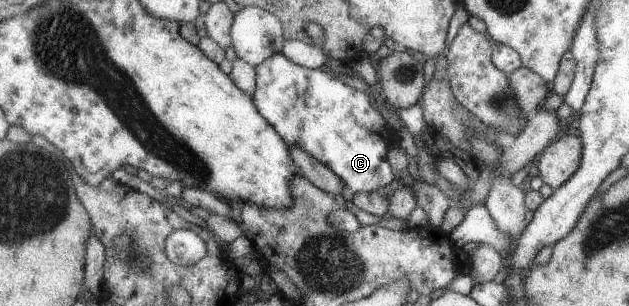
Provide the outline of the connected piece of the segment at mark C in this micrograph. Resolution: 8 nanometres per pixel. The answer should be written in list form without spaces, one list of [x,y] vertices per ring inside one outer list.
[[[280,51],[263,60],[257,67],[258,80],[254,95],[259,113],[274,127],[287,144],[305,150],[318,162],[326,165],[354,194],[355,192],[375,192],[379,187],[392,185],[390,165],[386,158],[388,147],[399,146],[397,137],[381,114],[377,113],[365,93],[359,93],[339,79],[331,77],[319,68],[304,68],[291,63]]]

